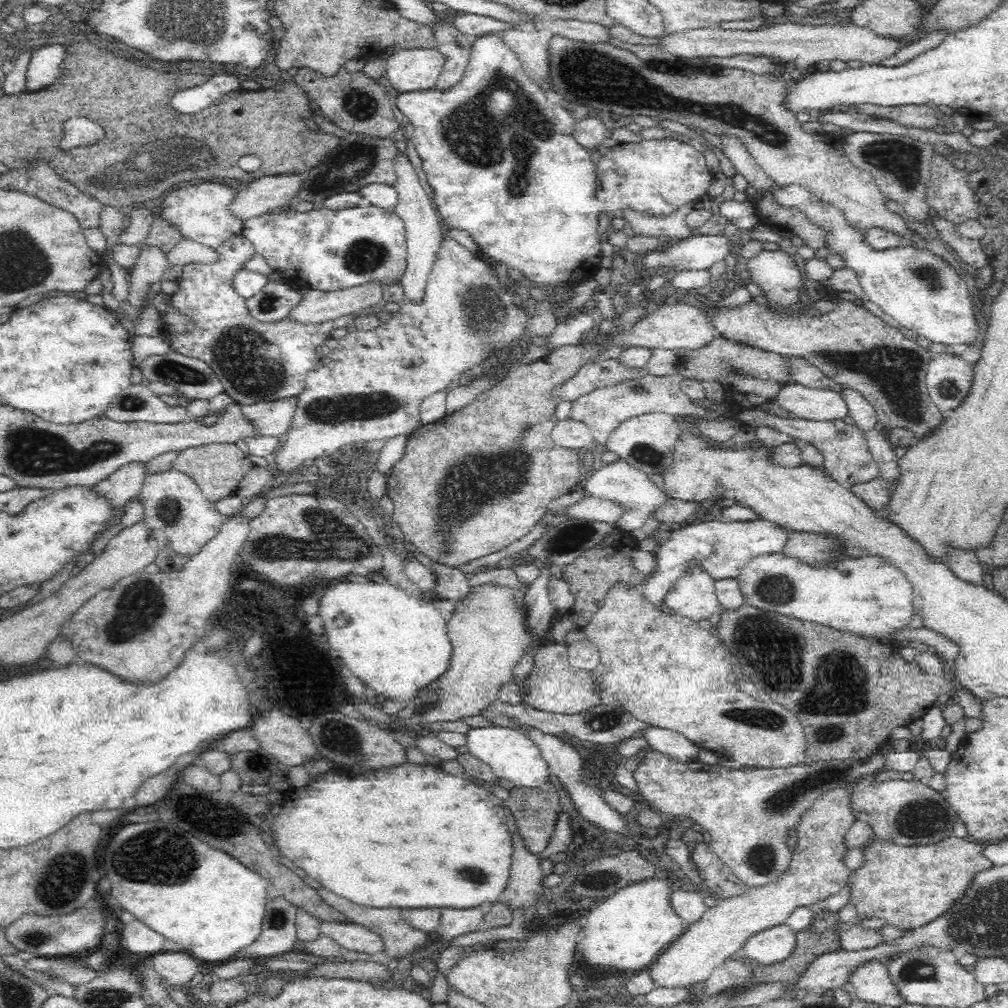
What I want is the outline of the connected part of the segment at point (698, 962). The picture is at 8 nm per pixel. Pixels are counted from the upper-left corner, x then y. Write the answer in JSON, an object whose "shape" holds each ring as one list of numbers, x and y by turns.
{"shape":[[850,781,822,792,814,804,794,824,796,848,790,852,786,870,776,878,758,887,748,887,740,896,717,898,716,906,709,908,700,920,693,922,649,966,656,987,691,987,705,982,714,968,724,960,741,952,745,942,755,934,784,924,796,907,808,907,837,894,848,884,851,870,842,861,848,850,845,836,857,819,851,803]]}

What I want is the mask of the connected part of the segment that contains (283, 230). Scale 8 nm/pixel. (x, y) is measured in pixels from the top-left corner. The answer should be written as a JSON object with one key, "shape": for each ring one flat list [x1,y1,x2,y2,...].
{"shape":[[363,203,354,208,330,210,326,207,299,212,291,207,282,213,266,213,245,220,244,235,254,246,255,252,266,259,273,270,295,281,301,287,330,292,378,283,382,288,400,284,407,267,407,242,403,220,391,210]]}

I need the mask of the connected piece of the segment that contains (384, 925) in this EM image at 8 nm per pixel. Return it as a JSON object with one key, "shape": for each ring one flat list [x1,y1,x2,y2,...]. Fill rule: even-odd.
{"shape":[[282,856,281,862,290,868,290,870,293,870,306,884,314,887,317,890,317,893,322,897,322,900,325,900,334,908,334,910,347,915,352,923,358,923,363,927,370,929,370,932,377,934,383,940,384,952,386,952,386,958,388,958,388,960,408,956,414,948,418,948,418,946,424,944,424,940,426,940,426,932,422,932,422,930,414,930,414,927,411,927,407,921,403,919,402,914,400,914,400,912,402,912,401,908,370,908,369,906,361,906,361,904,350,902,347,898,338,896,338,894,334,894,334,892,330,892,330,890,326,890,326,888,324,888,318,881,312,880,303,868,300,868,299,866,294,868,294,863,290,864,290,860,286,857]]}

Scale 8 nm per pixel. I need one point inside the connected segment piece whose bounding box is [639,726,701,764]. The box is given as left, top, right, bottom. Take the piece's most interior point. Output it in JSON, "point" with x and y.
{"point":[674,744]}

